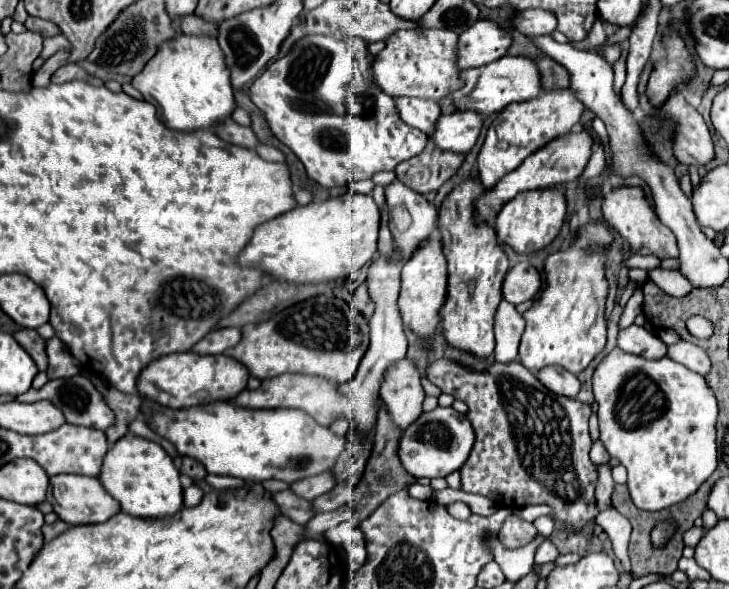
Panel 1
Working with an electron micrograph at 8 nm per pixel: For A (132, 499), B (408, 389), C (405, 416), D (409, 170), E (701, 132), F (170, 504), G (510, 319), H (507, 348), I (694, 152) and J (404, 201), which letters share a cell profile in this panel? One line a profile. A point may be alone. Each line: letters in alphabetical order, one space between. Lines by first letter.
A F
B C
D
E I
G H
J

